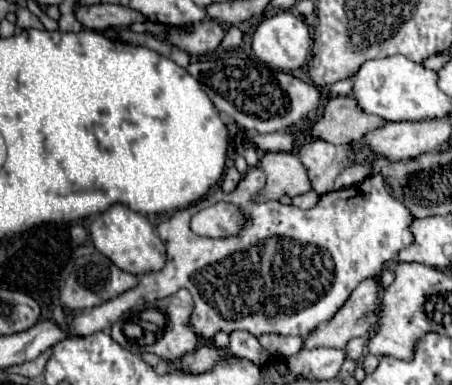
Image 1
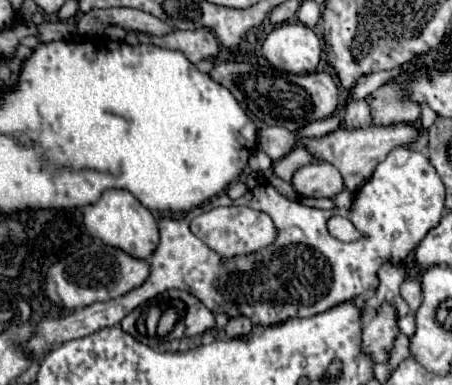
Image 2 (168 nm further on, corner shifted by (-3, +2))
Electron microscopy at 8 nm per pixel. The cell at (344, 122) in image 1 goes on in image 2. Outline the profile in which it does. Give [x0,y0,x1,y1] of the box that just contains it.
[367,84,421,126]

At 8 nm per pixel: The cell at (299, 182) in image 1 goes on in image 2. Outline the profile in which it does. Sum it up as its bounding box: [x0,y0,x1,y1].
[291,162,343,198]

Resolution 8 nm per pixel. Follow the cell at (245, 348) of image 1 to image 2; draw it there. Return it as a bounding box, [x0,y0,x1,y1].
[225,318,253,338]

